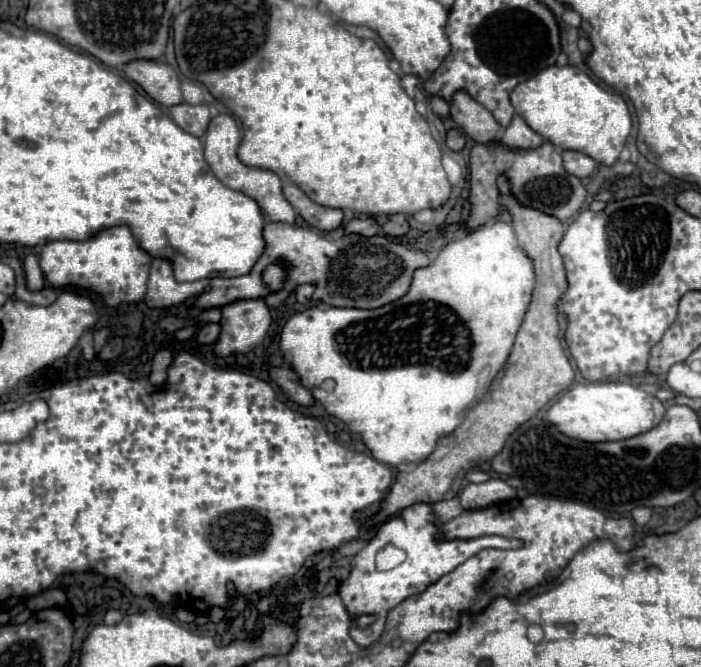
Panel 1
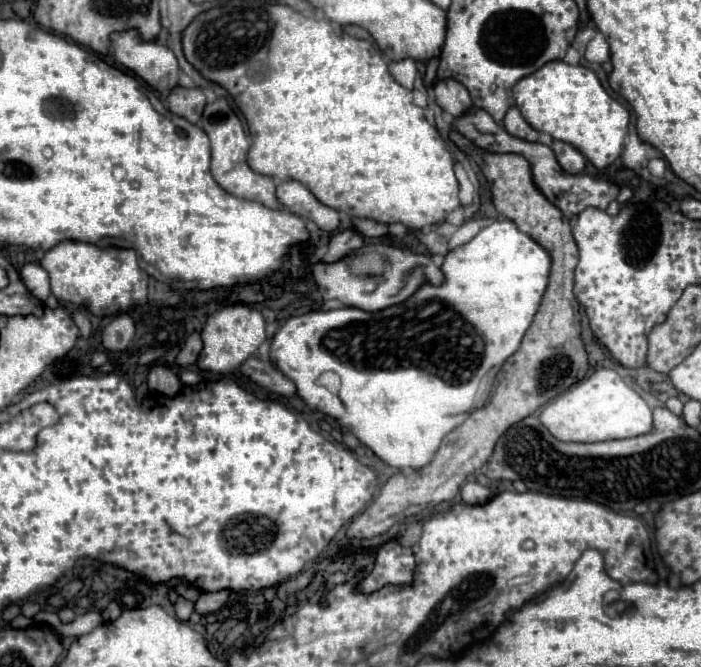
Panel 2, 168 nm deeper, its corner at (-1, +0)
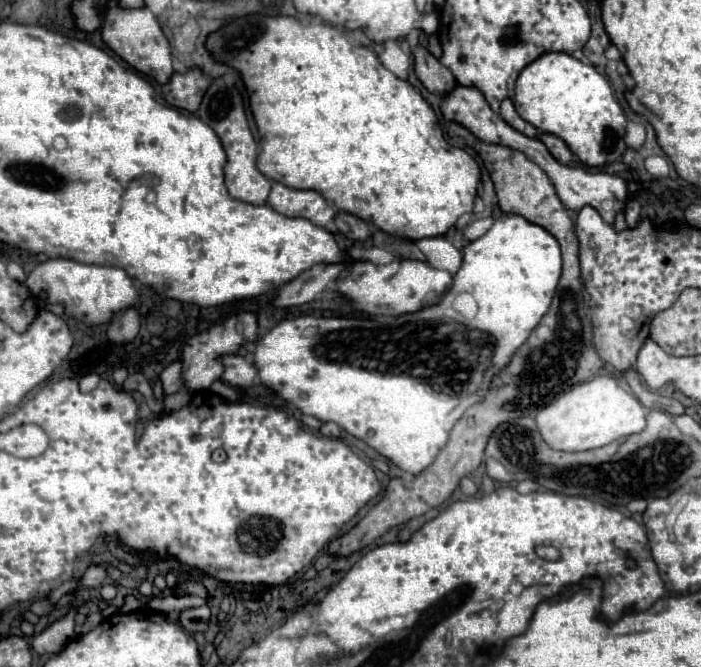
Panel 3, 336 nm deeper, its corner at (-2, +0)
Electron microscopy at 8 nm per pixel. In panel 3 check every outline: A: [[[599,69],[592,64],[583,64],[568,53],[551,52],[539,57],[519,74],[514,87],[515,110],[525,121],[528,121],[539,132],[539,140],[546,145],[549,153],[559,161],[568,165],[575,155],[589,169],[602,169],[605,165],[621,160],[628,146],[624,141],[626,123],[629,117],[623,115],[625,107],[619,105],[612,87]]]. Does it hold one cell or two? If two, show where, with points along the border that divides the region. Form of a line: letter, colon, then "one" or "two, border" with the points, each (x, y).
A: two, border (539, 133), (546, 132), (558, 136), (574, 154)

